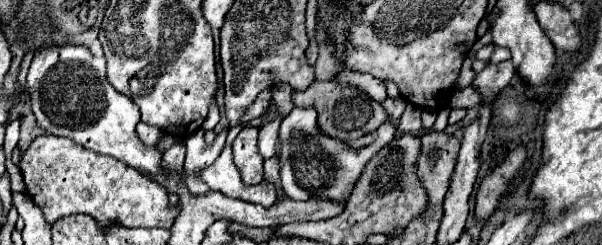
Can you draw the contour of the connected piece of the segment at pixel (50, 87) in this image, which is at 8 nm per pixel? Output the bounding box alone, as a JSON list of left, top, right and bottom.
[26,46,174,178]

